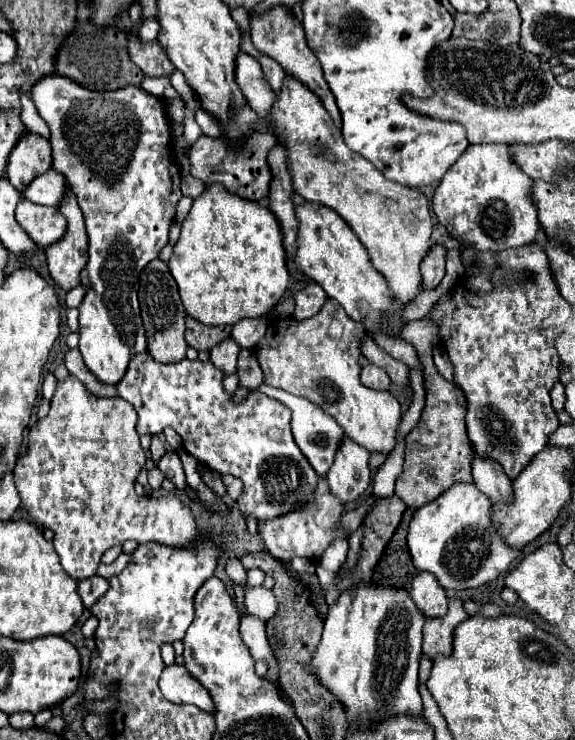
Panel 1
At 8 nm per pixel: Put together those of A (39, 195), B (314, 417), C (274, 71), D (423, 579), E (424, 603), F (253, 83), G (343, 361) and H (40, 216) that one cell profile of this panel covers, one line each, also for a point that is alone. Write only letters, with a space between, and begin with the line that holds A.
A
B
C
D E
F
G
H

